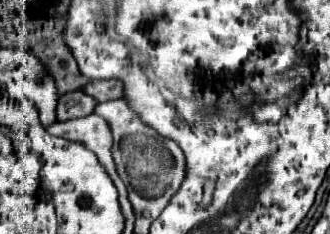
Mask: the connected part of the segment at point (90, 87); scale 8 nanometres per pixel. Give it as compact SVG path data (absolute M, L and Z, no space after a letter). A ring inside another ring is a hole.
M99 80L99 82L89 82L87 86L83 86L83 92L93 96L97 102L121 98L121 90L123 90L121 82L117 80Z

